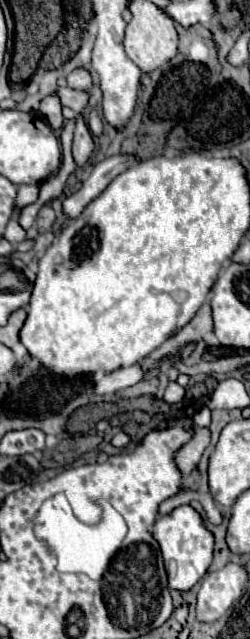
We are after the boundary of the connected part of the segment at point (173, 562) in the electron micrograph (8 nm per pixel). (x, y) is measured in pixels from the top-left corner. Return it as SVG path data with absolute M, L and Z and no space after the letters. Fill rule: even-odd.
M181 505L173 509L173 513L159 517L155 521L153 537L157 539L161 553L165 557L169 587L175 591L189 591L207 573L211 565L211 557L213 557L213 535L203 525L201 515L193 507Z

